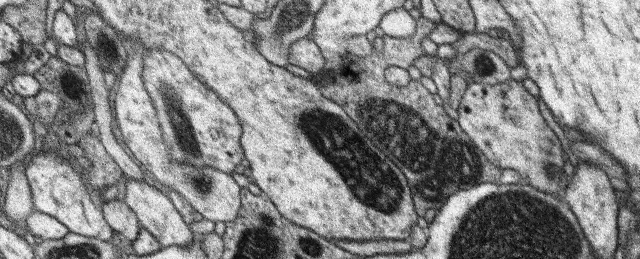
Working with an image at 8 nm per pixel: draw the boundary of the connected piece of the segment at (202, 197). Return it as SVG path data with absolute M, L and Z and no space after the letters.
M130 58L124 72L117 76L119 85L115 95L116 122L124 136L124 144L142 166L156 178L156 184L163 188L171 188L178 192L195 211L212 222L228 222L234 219L240 209L240 187L229 173L218 169L205 169L194 164L174 163L169 156L168 144L163 138L161 121L150 98L148 88L142 78L142 58Z

